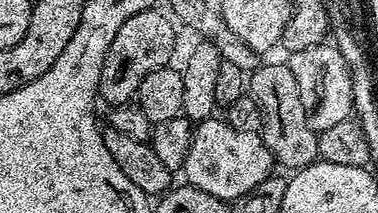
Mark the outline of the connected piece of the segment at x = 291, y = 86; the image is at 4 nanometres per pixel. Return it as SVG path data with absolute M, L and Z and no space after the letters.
M262 63L249 74L248 81L252 89L254 85L252 93L262 111L260 136L275 162L281 168L283 165L289 171L297 171L319 160L318 134L312 127L308 127L308 115L304 115L304 103L300 103L300 87L296 87L296 75L292 75L289 64Z

